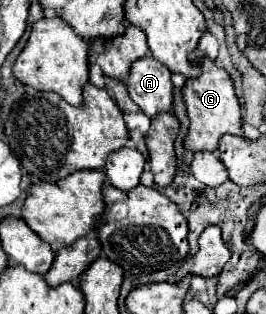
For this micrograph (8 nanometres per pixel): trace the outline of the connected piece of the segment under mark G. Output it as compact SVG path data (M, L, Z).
M208 57L200 59L200 69L202 69L202 75L188 77L184 87L182 87L186 113L190 119L184 147L194 151L194 153L196 151L216 151L220 137L226 133L240 133L242 135L240 103L234 95L234 85L232 85L230 75L224 69L220 69L214 61L210 61Z

